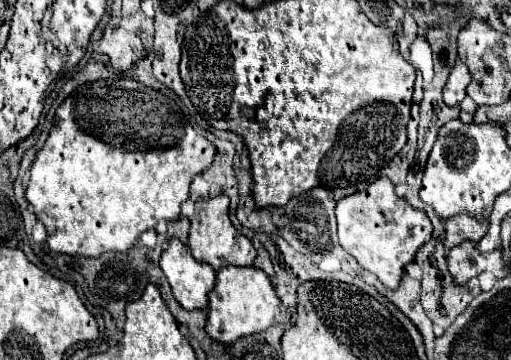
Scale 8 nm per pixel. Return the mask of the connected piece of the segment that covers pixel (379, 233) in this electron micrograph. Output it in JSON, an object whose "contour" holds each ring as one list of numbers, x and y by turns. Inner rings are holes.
{"contour":[[379,177,367,189,337,201,335,215,341,247,349,251,363,269,377,275,377,279,389,289,399,287,405,265,415,259,415,253,431,239,433,231,427,213,411,207,405,199,399,199,387,177]]}

